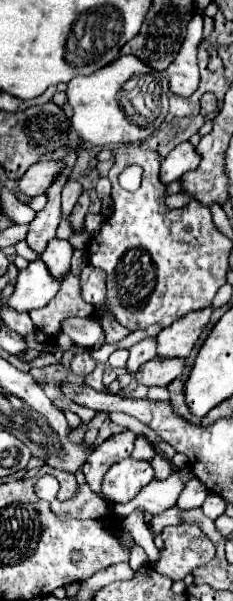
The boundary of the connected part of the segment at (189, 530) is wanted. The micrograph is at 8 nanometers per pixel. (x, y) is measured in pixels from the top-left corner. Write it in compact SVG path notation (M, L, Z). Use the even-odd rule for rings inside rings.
M194 523L168 525L162 531L162 539L166 549L160 555L160 563L150 567L172 581L184 579L192 569L206 565L216 555L212 541Z

